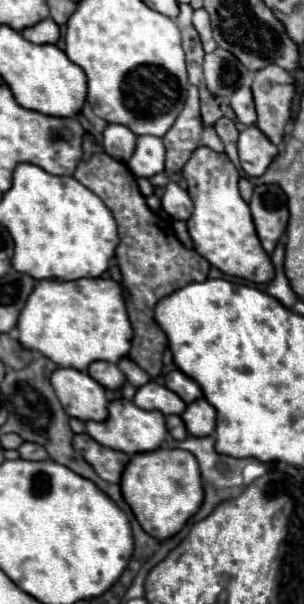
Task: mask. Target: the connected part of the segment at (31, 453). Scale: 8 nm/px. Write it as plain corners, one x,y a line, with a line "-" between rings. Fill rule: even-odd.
22,442
22,446
18,448
18,452
20,452
20,456
24,460
46,460
48,458
46,450
42,446
34,444
34,442

